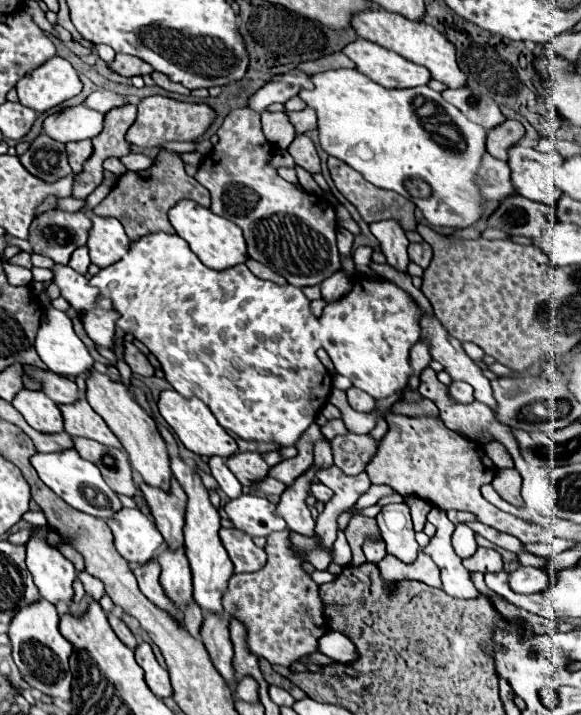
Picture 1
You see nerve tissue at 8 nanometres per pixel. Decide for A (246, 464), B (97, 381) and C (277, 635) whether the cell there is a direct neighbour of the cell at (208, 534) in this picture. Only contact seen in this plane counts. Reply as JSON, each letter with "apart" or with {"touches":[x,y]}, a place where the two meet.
{"A":"apart","B":{"touches":[170,466]},"C":{"touches":[225,594]}}

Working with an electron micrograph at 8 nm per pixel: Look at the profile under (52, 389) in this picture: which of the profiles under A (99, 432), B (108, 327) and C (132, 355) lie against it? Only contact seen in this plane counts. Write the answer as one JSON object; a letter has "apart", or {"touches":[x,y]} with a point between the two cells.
{"A":{"touches":[69,403]},"B":"apart","C":"apart"}

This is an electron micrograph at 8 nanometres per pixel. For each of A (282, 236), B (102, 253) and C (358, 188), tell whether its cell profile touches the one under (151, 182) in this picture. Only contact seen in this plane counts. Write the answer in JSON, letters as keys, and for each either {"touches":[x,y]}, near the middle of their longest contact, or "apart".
{"A":{"touches":[206,188]},"B":{"touches":[118,220]},"C":"apart"}

